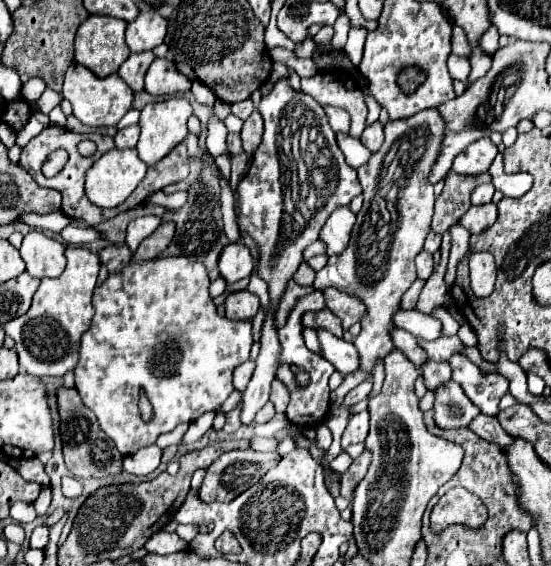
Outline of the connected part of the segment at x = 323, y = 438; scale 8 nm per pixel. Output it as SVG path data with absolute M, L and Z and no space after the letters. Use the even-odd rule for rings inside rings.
M321 424L316 428L316 434L317 447L319 447L319 449L327 450L333 440L331 431L325 424Z

